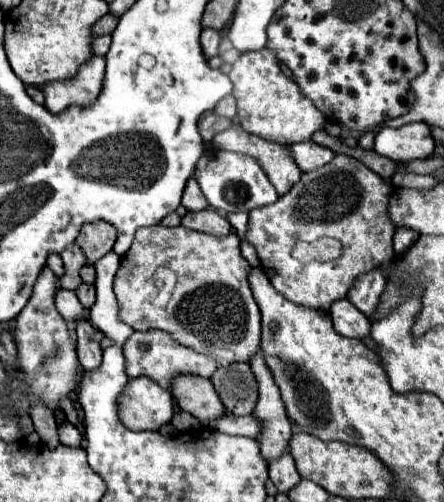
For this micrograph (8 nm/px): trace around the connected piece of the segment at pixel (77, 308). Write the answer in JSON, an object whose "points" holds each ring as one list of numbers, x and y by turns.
{"points":[[59,290,59,294,55,296,55,306,59,310,59,314,67,320,67,322,79,322,79,318,83,320,87,316,85,306,79,302,79,298,69,292,69,290]]}

